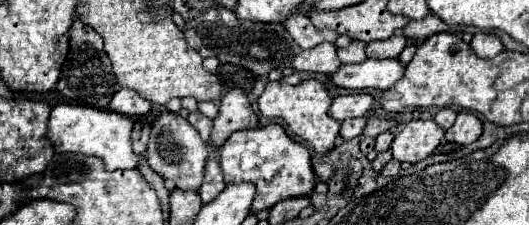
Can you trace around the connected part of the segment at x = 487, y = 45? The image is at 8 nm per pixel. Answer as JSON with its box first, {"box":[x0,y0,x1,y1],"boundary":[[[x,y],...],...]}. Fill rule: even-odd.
{"box":[469,33,503,59],"boundary":[[[475,33],[469,45],[471,45],[471,49],[473,49],[479,57],[483,57],[483,59],[491,59],[491,57],[495,57],[499,51],[503,51],[501,41],[499,41],[495,35],[489,35],[489,33]]]}

